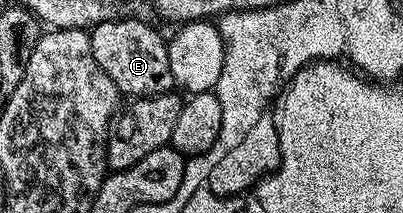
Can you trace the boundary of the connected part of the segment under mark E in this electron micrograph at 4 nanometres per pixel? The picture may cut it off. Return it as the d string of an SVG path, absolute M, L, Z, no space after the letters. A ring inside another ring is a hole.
M130 17L106 19L104 23L94 24L89 34L97 65L101 65L101 69L124 96L165 95L175 87L175 78L169 69L167 43L147 21Z

